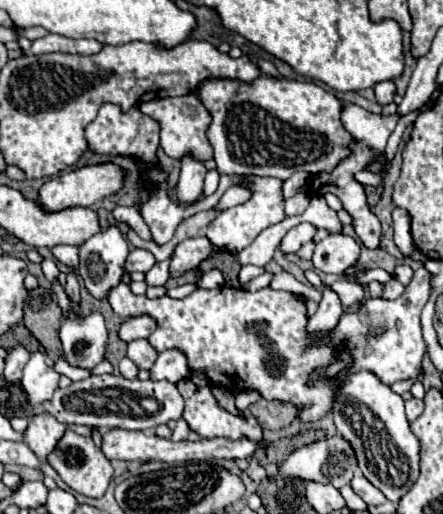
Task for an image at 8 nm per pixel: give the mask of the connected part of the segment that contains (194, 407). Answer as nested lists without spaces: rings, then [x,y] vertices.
[[[190,379],[180,381],[178,385],[180,395],[186,401],[184,407],[184,419],[190,425],[192,431],[196,431],[200,437],[228,437],[228,439],[238,439],[238,437],[248,437],[248,439],[262,439],[262,427],[254,417],[246,417],[246,415],[232,415],[226,409],[222,409],[218,405],[218,401],[214,399],[214,395],[210,393],[210,387],[196,387]]]

